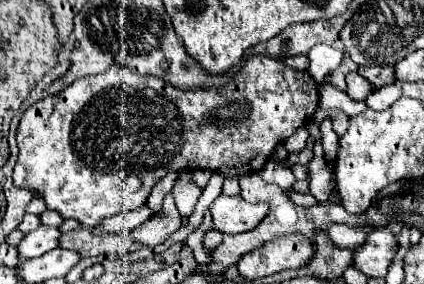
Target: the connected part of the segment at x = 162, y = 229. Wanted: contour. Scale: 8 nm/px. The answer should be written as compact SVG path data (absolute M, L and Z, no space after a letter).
M169 193L163 201L159 213L151 215L149 221L131 231L133 239L143 245L159 245L171 237L181 227L181 215L177 215L177 205L173 203L173 195Z

